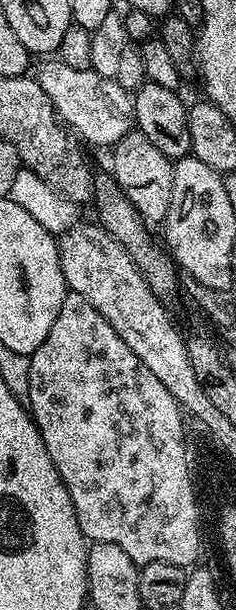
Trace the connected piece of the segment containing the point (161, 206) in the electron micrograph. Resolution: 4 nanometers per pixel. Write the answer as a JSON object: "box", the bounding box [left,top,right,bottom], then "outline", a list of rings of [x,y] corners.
{"box":[109,128,174,224],"outline":[[[133,128],[127,133],[114,146],[110,154],[109,173],[115,183],[122,188],[124,196],[137,208],[144,222],[163,224],[173,197],[174,165],[172,159],[167,158],[165,153],[161,152],[138,128]]]}

